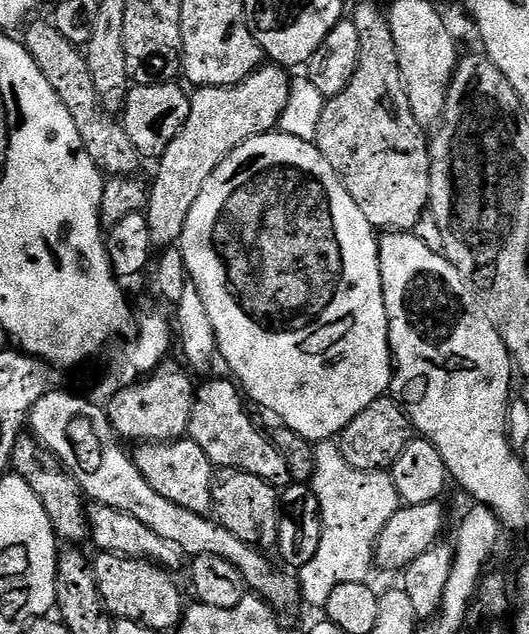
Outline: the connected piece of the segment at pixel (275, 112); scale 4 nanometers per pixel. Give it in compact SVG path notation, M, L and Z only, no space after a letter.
M265 63L242 83L209 89L200 87L191 94L190 119L186 119L186 127L178 131L174 143L170 143L170 147L166 147L166 151L158 159L157 165L160 166L156 169L156 178L151 178L150 181L146 216L150 223L153 246L175 246L186 227L186 215L190 215L190 207L194 207L198 195L202 195L202 187L206 187L206 179L210 179L212 172L242 143L263 133L271 133L279 126L292 90L293 78L288 77L288 73L289 70L283 65Z

